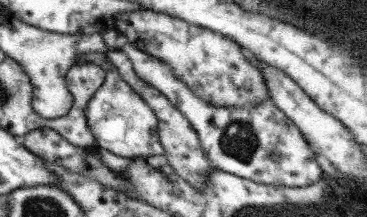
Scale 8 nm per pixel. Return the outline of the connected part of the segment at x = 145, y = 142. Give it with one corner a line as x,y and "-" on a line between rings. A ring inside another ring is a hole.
87,52
75,58
75,64
92,62
103,67
105,72
104,84
92,94
85,106
84,116
95,146
103,148
122,158
151,157
162,155
163,148
159,143
157,120
153,110
144,103
131,86
128,86
118,74
117,68
108,60
103,52

